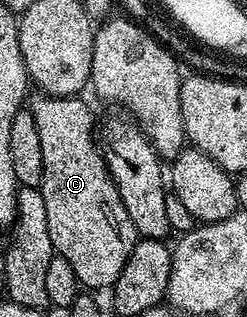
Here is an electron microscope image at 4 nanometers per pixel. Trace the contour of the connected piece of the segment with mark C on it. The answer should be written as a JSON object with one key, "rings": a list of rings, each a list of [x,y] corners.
{"rings":[[[39,94],[36,97],[35,101],[34,99],[30,101],[29,110],[41,134],[41,162],[43,163],[41,191],[45,198],[49,238],[53,242],[57,255],[65,258],[69,266],[73,266],[73,274],[77,274],[80,285],[84,289],[110,289],[117,282],[121,270],[125,270],[125,262],[137,243],[137,233],[125,210],[120,185],[113,182],[107,164],[103,160],[103,153],[97,143],[97,120],[95,124],[94,118],[91,117],[90,106],[79,96]]]}

